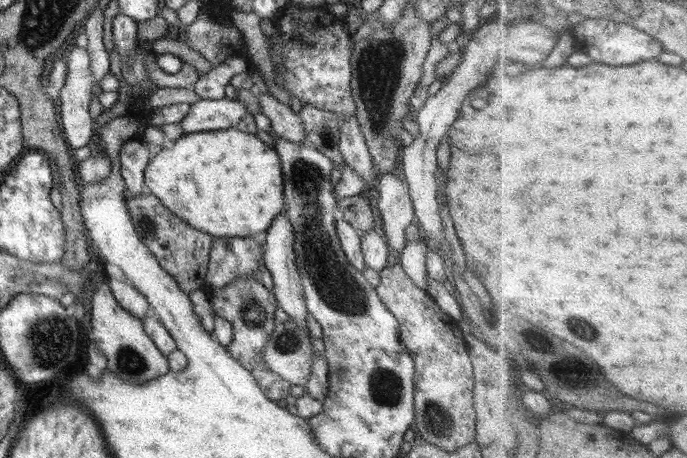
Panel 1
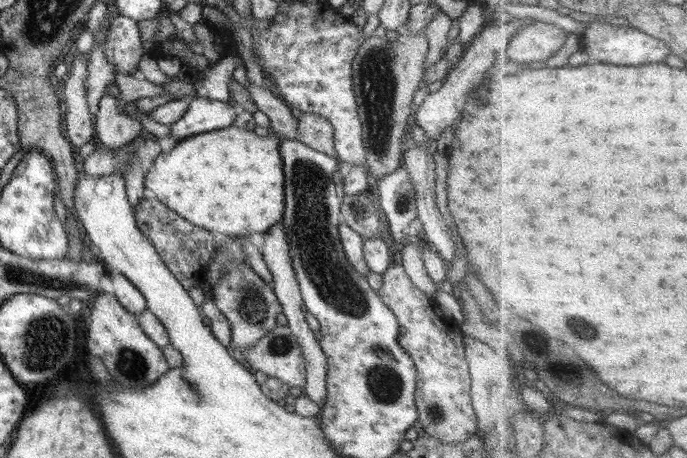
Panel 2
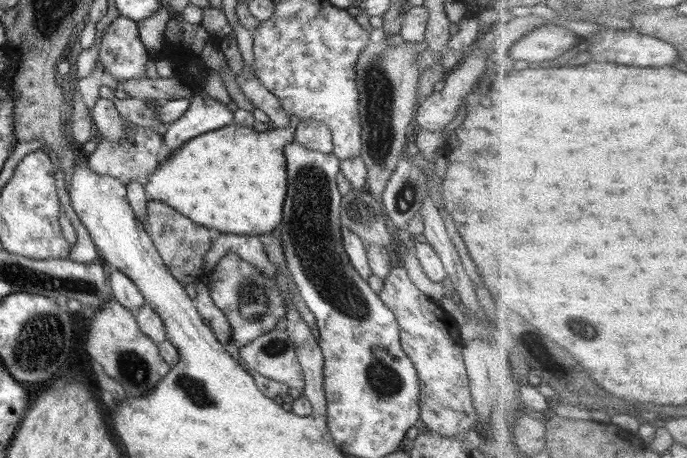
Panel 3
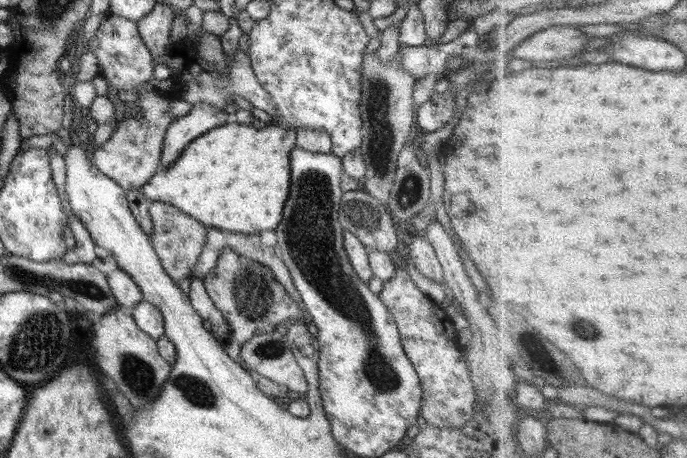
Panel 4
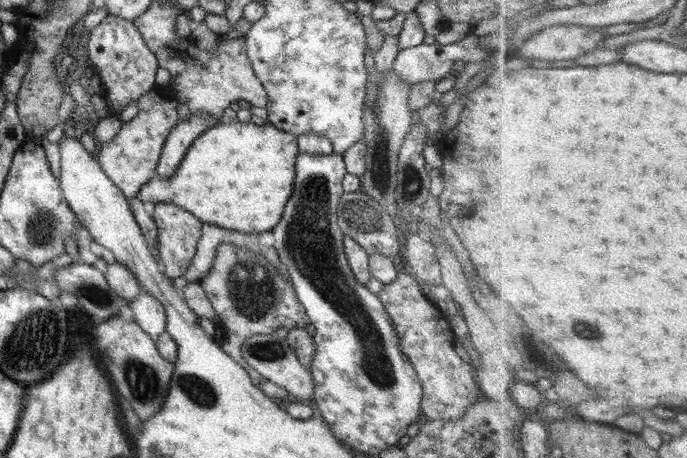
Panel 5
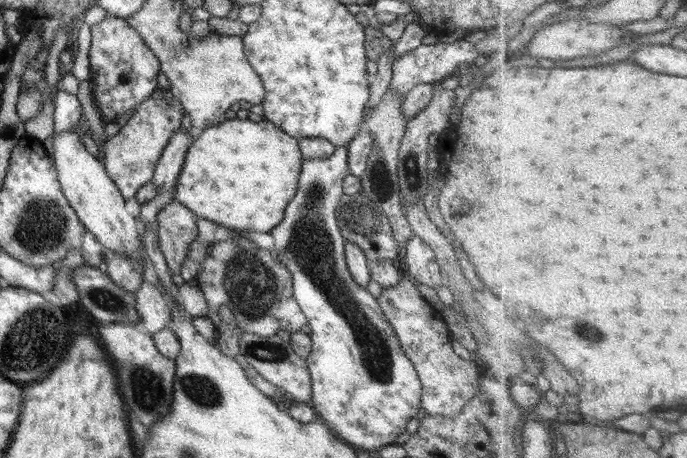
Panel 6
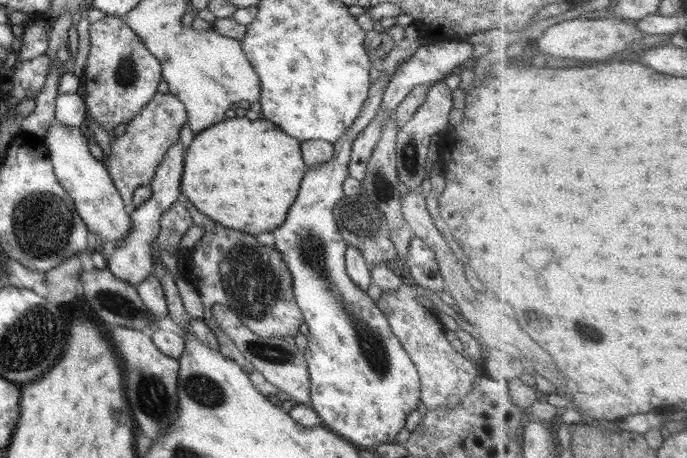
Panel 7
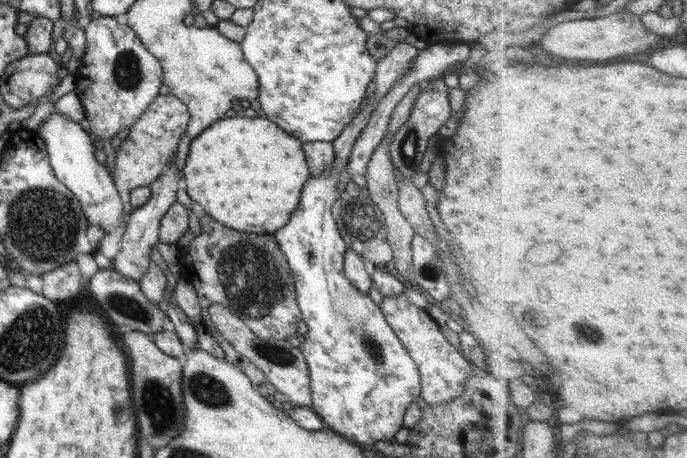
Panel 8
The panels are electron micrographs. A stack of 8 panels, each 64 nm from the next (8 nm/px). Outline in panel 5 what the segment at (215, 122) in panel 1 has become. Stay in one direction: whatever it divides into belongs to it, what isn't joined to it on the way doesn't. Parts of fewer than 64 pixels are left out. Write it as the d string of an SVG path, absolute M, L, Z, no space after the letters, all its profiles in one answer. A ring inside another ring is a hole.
M193 115L189 120L181 120L177 126L174 126L166 138L156 167L160 179L164 181L172 179L190 146L200 137L200 134L212 127L211 119L207 116L209 115Z

